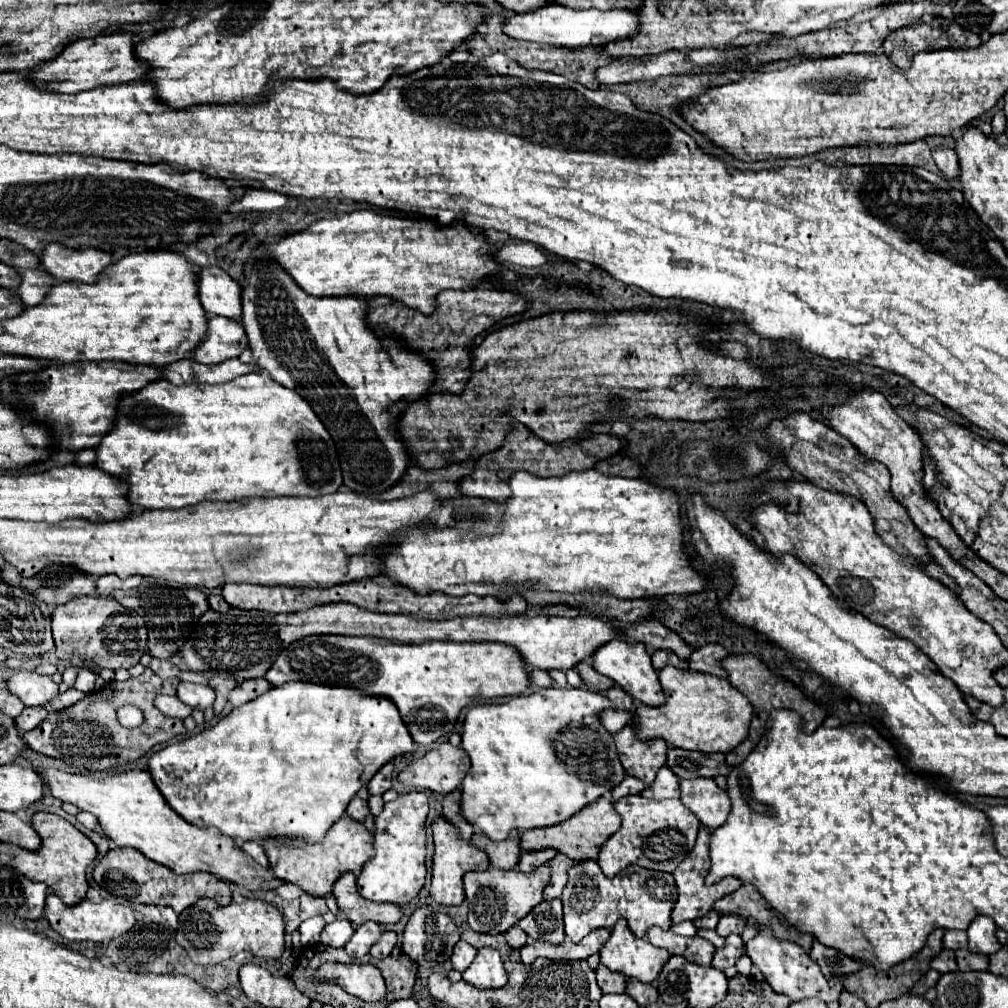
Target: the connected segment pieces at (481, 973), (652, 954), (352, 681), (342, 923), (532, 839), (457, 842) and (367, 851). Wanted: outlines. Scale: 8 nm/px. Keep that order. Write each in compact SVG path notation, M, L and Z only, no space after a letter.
M480 948L478 956L470 964L470 968L462 974L462 978L476 988L502 988L508 982L504 962L494 948Z
M626 920L616 922L610 940L600 952L600 960L608 970L638 978L640 982L656 980L668 958L668 950L652 946L646 938L636 938Z
M306 636L282 650L264 678L272 686L300 680L388 696L398 706L414 742L428 746L452 734L462 708L496 696L524 694L530 686L528 674L520 652L502 642L398 644L368 636Z
M334 920L330 924L326 924L326 928L320 934L320 942L324 946L332 946L332 948L342 948L344 942L348 942L348 938L352 936L354 928L348 920Z
M600 798L594 802L594 806L586 806L582 814L576 814L574 818L568 818L566 822L550 828L538 828L538 830L526 830L522 834L522 850L524 852L536 852L544 848L554 848L568 858L582 862L582 860L598 860L598 852L602 844L620 828L620 816L614 810L614 804L608 802L606 798Z
M438 816L432 822L432 830L434 830L434 872L432 872L432 886L430 886L430 894L438 904L444 906L458 906L464 900L464 888L462 888L462 876L470 870L486 870L490 866L488 856L484 850L472 846L470 842L460 838L460 832L444 818Z
M342 816L332 830L326 834L324 842L318 844L304 844L304 846L290 846L286 840L280 838L268 838L262 840L262 848L268 856L270 868L276 878L296 884L302 890L306 890L312 896L330 896L334 882L344 874L344 872L354 872L360 874L362 866L374 858L374 846L372 846L372 832L366 830L366 826L358 820L352 820L348 816Z

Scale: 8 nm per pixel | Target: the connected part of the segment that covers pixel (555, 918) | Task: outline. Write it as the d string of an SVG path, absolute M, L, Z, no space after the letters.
M542 900L538 906L530 910L528 916L520 920L518 926L534 940L562 944L566 938L564 924L562 924L562 902L560 900L554 900L554 902Z

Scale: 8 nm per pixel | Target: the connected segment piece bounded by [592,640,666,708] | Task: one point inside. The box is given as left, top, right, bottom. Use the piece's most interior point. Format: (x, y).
(629, 665)

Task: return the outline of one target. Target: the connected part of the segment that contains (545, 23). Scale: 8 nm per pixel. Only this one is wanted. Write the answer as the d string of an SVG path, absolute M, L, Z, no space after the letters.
M546 4L544 8L522 12L522 14L508 14L504 18L504 32L516 40L528 40L528 42L542 42L552 46L564 46L564 48L584 48L584 46L604 46L610 40L618 38L630 38L638 32L638 16L634 10L570 10L566 6L554 6Z

